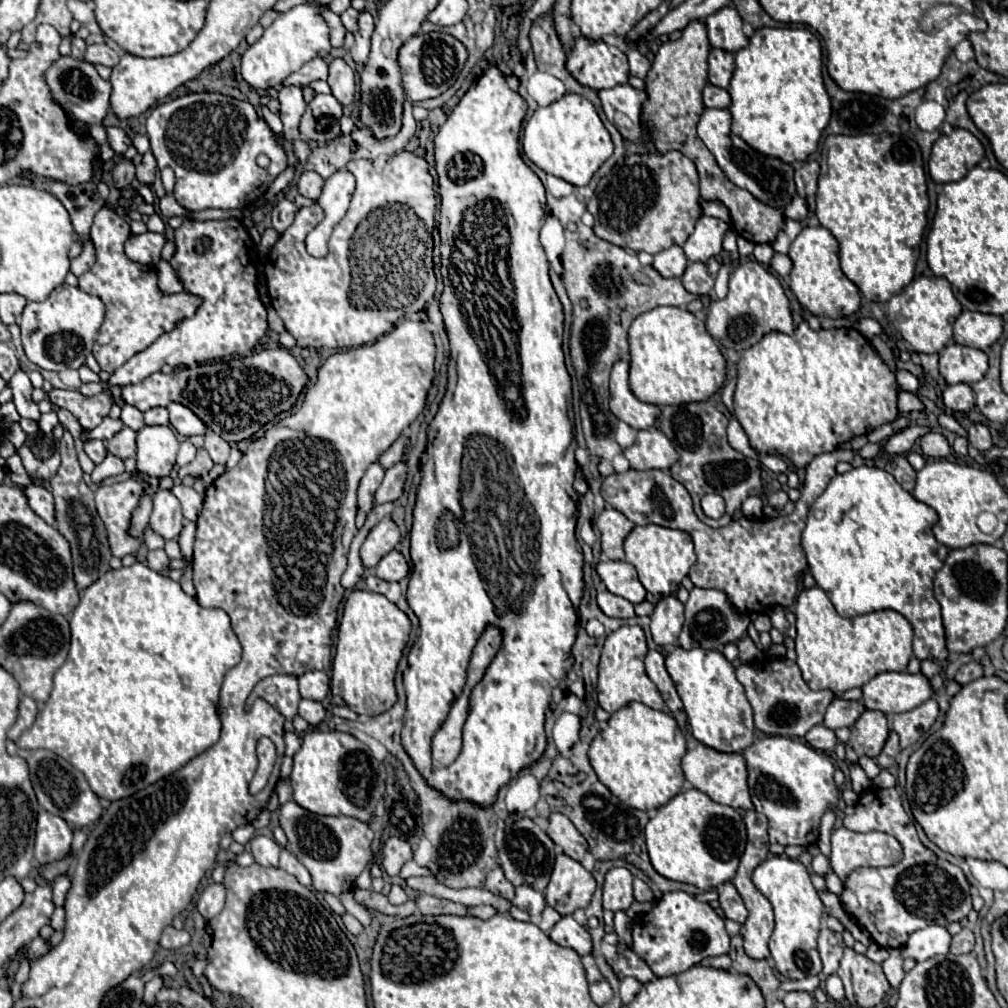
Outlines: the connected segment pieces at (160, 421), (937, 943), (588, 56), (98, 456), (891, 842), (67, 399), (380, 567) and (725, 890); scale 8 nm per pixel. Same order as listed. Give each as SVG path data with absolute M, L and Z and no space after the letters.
M155 407L143 413L147 425L169 425L169 413L165 407Z
M931 925L915 931L907 945L901 949L901 955L905 959L911 957L915 961L925 961L929 957L949 953L949 945L951 945L949 931L941 925Z
M579 37L573 51L567 53L567 69L579 83L595 91L625 85L631 75L621 49L585 37Z
M97 439L85 441L85 443L83 443L83 449L85 449L85 453L91 457L93 463L101 463L101 461L103 461L103 455L107 453L103 441L97 441Z
M843 827L835 829L831 835L831 847L831 869L841 881L859 867L895 865L903 857L899 841L877 831L855 833Z
M53 389L49 393L49 399L55 407L63 407L71 411L85 431L95 429L103 421L103 417L109 415L109 409L113 405L113 399L109 393L85 397L83 393L71 391L71 389Z
M391 551L377 563L373 573L385 581L401 581L409 575L409 565L399 551Z
M725 883L725 885L721 887L719 903L721 903L721 907L723 907L723 911L725 911L725 915L727 915L729 919L733 919L733 921L737 921L737 923L741 923L741 925L745 923L745 919L747 919L747 909L745 909L743 899L741 899L741 895L737 893L737 889L735 889L733 883Z

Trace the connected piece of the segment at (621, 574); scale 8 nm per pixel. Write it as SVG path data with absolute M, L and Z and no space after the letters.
M605 561L605 563L597 565L597 573L613 595L625 597L633 605L645 601L647 591L643 589L643 585L637 577L637 569L631 563L627 563L627 561Z

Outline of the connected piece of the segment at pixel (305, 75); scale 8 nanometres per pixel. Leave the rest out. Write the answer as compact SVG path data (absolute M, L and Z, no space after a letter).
M311 59L307 61L289 81L289 85L305 85L317 79L327 79L327 63L323 59Z

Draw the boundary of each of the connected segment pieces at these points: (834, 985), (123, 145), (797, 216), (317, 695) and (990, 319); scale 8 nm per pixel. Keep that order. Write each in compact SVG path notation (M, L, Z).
M829 975L825 979L825 991L829 997L833 997L835 1001L841 1001L843 999L843 983L837 975Z
M107 127L107 135L109 135L109 143L113 147L115 153L125 153L125 149L131 145L129 137L125 135L123 129L117 129L117 127Z
M795 195L795 199L791 199L791 203L787 205L787 211L785 211L785 215L795 221L803 221L807 217L807 213L809 213L809 205L799 195Z
M307 671L299 677L299 693L305 699L323 701L329 693L329 677L323 671Z
M963 311L953 325L953 339L959 345L987 351L1003 333L1003 321L997 315Z

